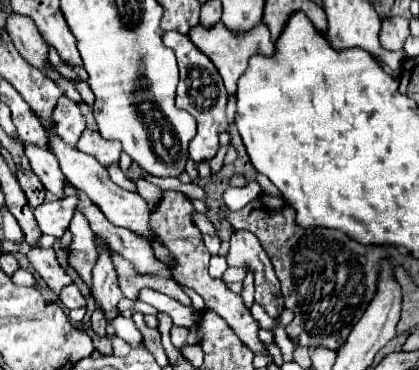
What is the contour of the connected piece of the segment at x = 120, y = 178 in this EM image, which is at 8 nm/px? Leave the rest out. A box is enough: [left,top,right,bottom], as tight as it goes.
[106,163,137,192]

